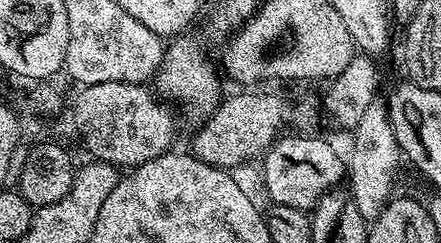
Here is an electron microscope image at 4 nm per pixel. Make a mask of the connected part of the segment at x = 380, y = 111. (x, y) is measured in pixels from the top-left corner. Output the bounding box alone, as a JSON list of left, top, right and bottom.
[346,100,402,220]

